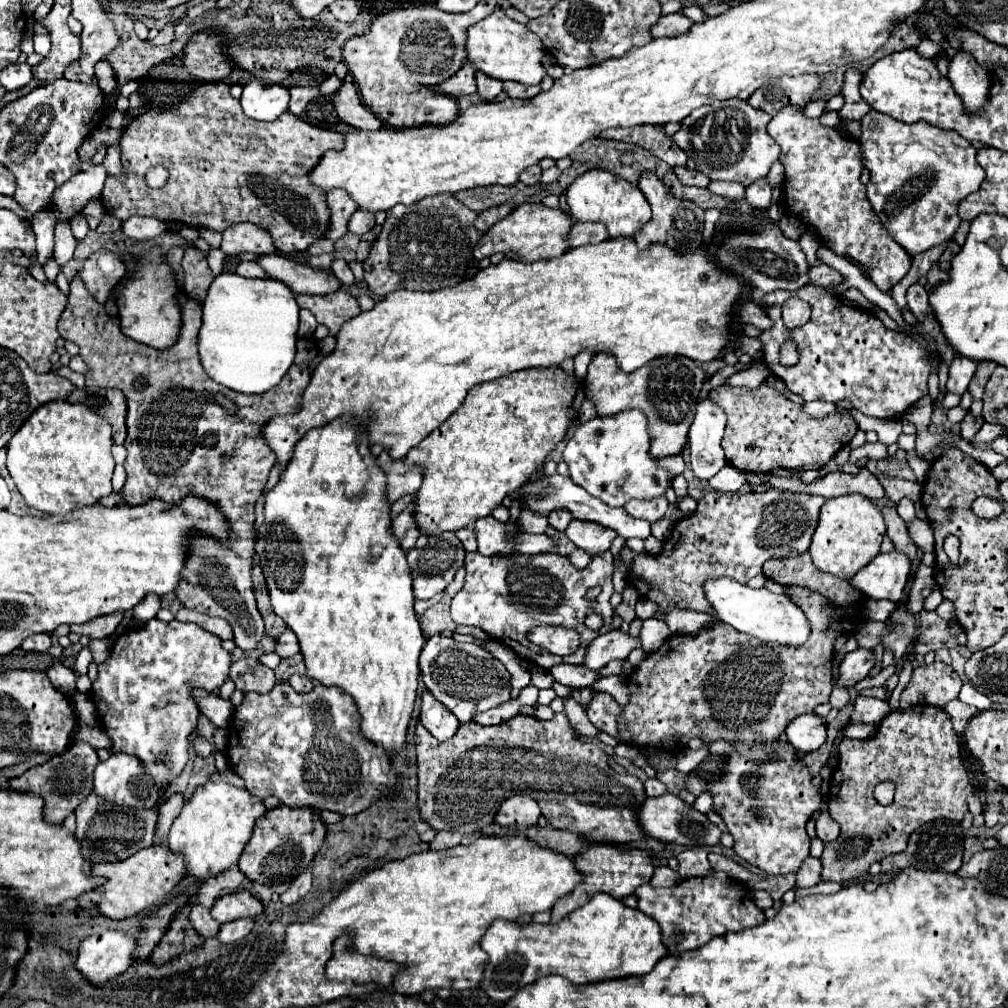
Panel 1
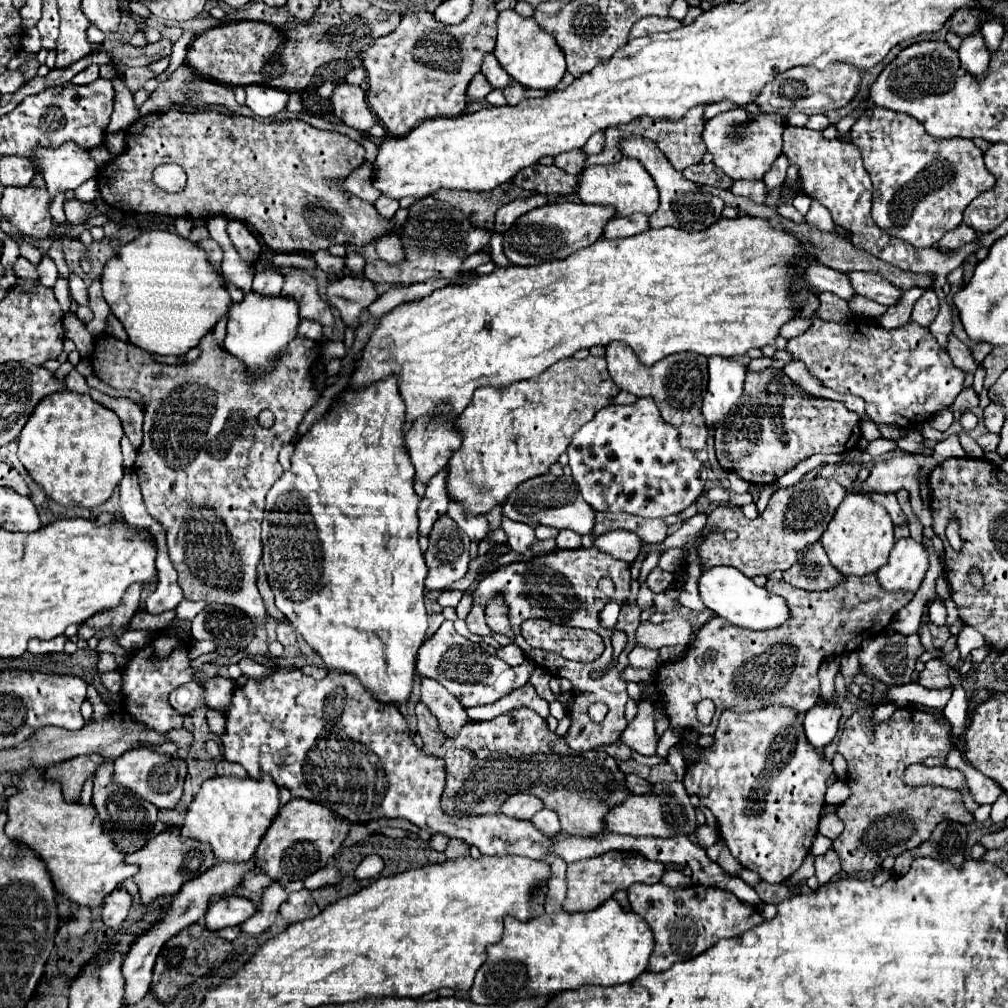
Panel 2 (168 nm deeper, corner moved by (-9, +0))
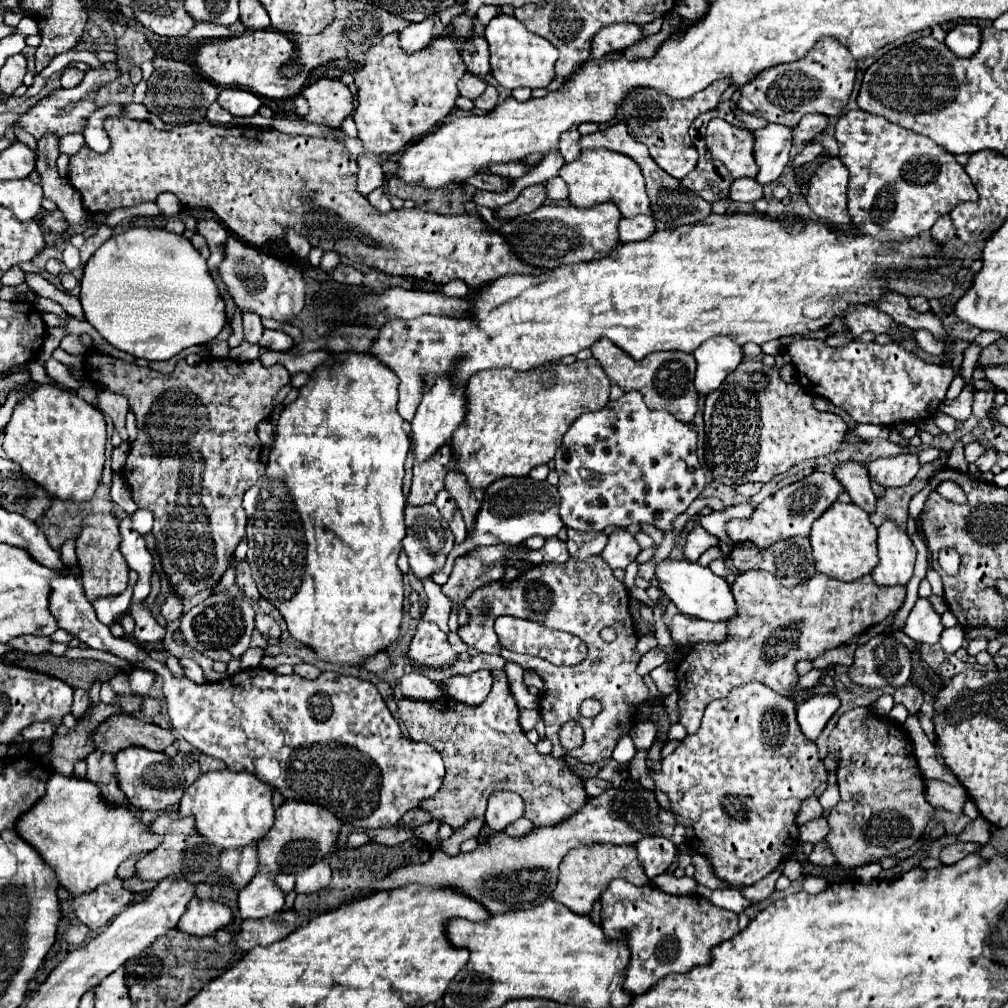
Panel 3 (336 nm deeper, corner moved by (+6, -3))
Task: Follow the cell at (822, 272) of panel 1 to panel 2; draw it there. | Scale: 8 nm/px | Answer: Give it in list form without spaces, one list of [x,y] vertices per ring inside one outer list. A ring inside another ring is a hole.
[[[853,271],[853,273],[849,273],[849,281],[851,281],[851,287],[855,289],[857,295],[869,297],[885,307],[895,305],[903,293],[897,287],[893,287],[887,279],[883,279],[881,275],[875,275],[875,273]]]

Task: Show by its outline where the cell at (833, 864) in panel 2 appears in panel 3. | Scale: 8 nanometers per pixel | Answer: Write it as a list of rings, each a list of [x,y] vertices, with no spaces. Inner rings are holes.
[[[824,840],[814,846],[808,860],[816,866],[834,866],[836,864],[836,856],[832,854],[832,850],[828,848],[828,842],[824,842]]]

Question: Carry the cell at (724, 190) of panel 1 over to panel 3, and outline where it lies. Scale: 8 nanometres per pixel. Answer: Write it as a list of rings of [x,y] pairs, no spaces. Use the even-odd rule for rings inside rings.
[[[738,178],[730,188],[730,200],[736,202],[756,202],[762,198],[762,184],[756,178]]]

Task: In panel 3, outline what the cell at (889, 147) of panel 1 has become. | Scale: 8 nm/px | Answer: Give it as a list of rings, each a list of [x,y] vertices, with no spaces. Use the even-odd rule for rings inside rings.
[[[850,110],[836,122],[834,138],[840,146],[840,162],[850,172],[848,212],[860,234],[888,232],[892,238],[916,238],[930,230],[940,216],[950,214],[960,202],[978,200],[974,184],[968,180],[968,174],[950,152],[944,152],[944,148],[932,144],[932,140],[926,136],[892,124],[880,116],[864,110]]]

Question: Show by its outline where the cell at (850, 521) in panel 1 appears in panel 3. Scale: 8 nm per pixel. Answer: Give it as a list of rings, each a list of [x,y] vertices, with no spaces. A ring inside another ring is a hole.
[[[834,502],[814,524],[810,532],[810,542],[814,550],[816,570],[832,578],[852,582],[870,574],[878,564],[876,548],[876,526],[870,522],[868,512],[856,504]]]

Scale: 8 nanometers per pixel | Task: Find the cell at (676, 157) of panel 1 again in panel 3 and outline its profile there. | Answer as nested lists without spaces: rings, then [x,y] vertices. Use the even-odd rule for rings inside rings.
[[[718,80],[716,84],[712,84],[712,88],[692,96],[692,100],[668,100],[666,96],[660,96],[660,92],[652,92],[652,88],[640,88],[640,92],[632,92],[632,96],[628,96],[624,104],[620,104],[620,112],[612,122],[626,122],[630,134],[642,144],[648,144],[654,162],[670,176],[682,180],[696,168],[698,162],[698,150],[688,134],[688,128],[700,114],[718,106],[720,96],[726,88],[728,80]]]

